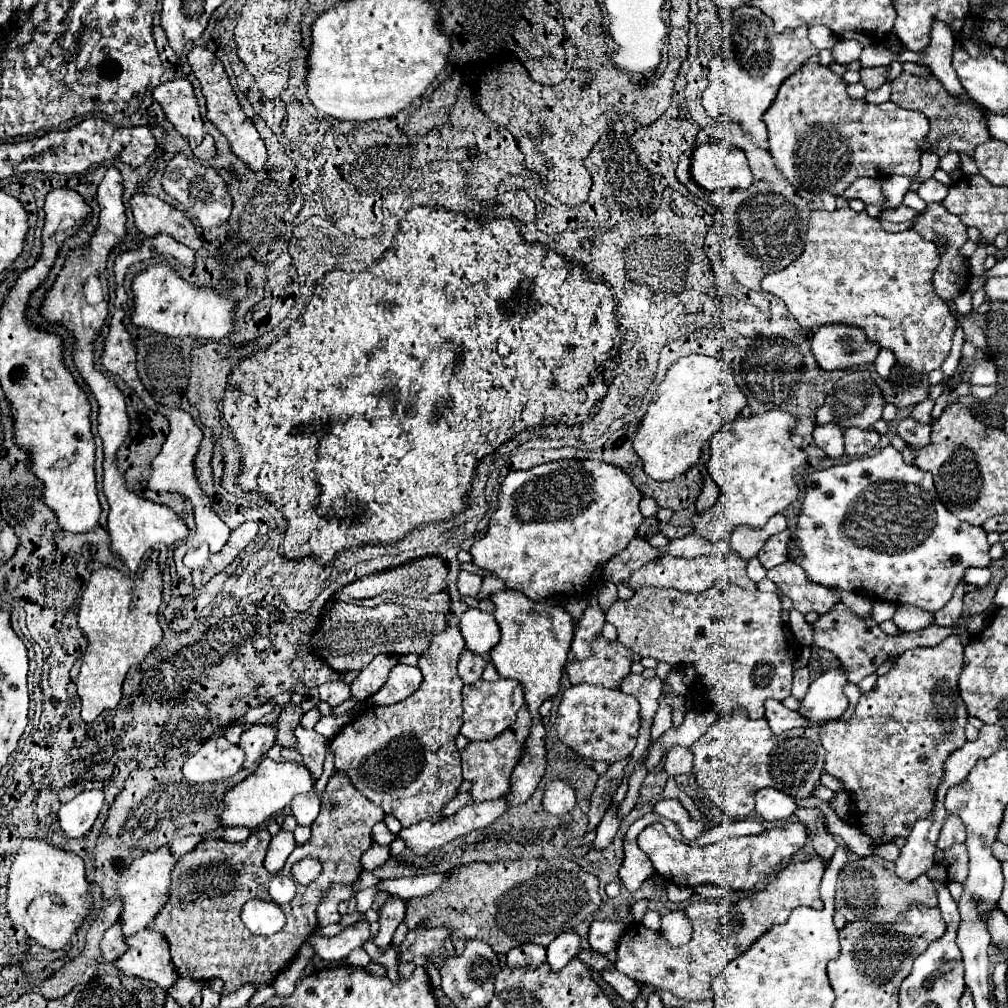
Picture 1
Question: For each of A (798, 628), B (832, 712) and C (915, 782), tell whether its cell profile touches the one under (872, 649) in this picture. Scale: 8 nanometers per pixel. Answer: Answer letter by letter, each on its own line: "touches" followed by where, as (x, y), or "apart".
A: touches (812, 635)
B: touches (844, 672)
C: touches (929, 646)

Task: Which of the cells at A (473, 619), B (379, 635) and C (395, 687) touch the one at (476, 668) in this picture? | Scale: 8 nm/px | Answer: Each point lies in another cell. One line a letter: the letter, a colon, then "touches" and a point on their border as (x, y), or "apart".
A: touches (473, 654)
B: apart
C: apart

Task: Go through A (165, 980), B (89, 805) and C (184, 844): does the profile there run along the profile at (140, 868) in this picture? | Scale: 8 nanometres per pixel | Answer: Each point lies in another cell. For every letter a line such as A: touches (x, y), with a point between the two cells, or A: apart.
A: touches (136, 933)
B: apart
C: touches (170, 852)

